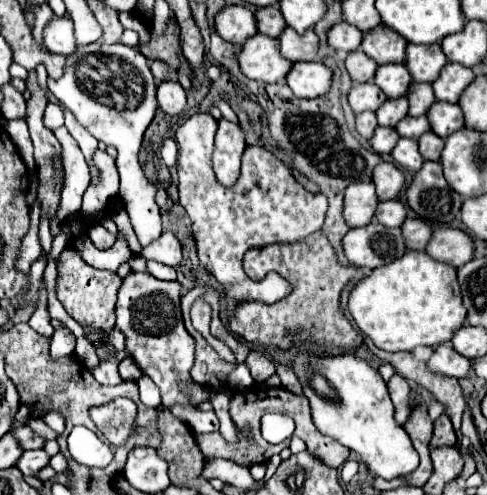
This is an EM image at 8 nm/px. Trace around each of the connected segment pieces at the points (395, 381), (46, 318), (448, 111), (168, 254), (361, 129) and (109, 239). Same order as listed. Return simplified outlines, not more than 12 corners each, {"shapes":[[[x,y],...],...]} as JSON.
{"shapes":[[[393,374],[387,382],[395,404],[395,420],[409,418],[409,386],[405,378]],[[45,282],[39,292],[39,306],[33,312],[29,326],[51,338],[53,326],[47,310]],[[435,102],[431,130],[447,138],[463,126],[459,104]],[[163,232],[141,252],[147,260],[179,266],[181,244]],[[375,112],[357,114],[357,132],[371,138],[377,128]],[[101,224],[91,228],[89,238],[97,248],[111,248],[115,234]]]}

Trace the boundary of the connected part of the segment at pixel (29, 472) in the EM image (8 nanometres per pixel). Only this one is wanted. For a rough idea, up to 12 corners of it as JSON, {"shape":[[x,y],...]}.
{"shape":[[43,448],[25,450],[17,468],[25,476],[35,476],[49,464]]}

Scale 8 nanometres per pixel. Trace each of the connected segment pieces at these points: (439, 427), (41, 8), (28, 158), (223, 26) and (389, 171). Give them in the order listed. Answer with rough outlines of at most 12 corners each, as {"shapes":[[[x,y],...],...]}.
{"shapes":[[[447,414],[435,420],[431,446],[455,446],[457,436]],[[47,2],[33,4],[33,38],[45,52],[43,28],[55,14]],[[7,120],[5,130],[29,170],[35,170],[27,122]],[[229,6],[217,14],[223,40],[243,46],[257,34],[249,8]],[[393,162],[373,172],[379,200],[397,198],[405,174]]]}

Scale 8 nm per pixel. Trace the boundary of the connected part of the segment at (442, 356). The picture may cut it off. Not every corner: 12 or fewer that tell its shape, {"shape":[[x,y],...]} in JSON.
{"shape":[[445,344],[427,364],[433,372],[465,378],[471,360]]}

